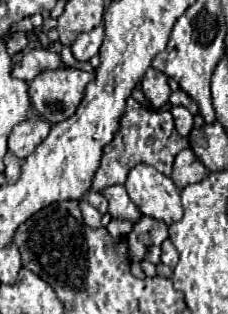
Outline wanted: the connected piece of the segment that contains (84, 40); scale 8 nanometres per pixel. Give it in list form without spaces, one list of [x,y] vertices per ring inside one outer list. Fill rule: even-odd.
[[[103,25],[81,33],[75,43],[71,45],[71,51],[77,61],[89,61],[93,55],[99,53],[99,47],[103,43]]]

